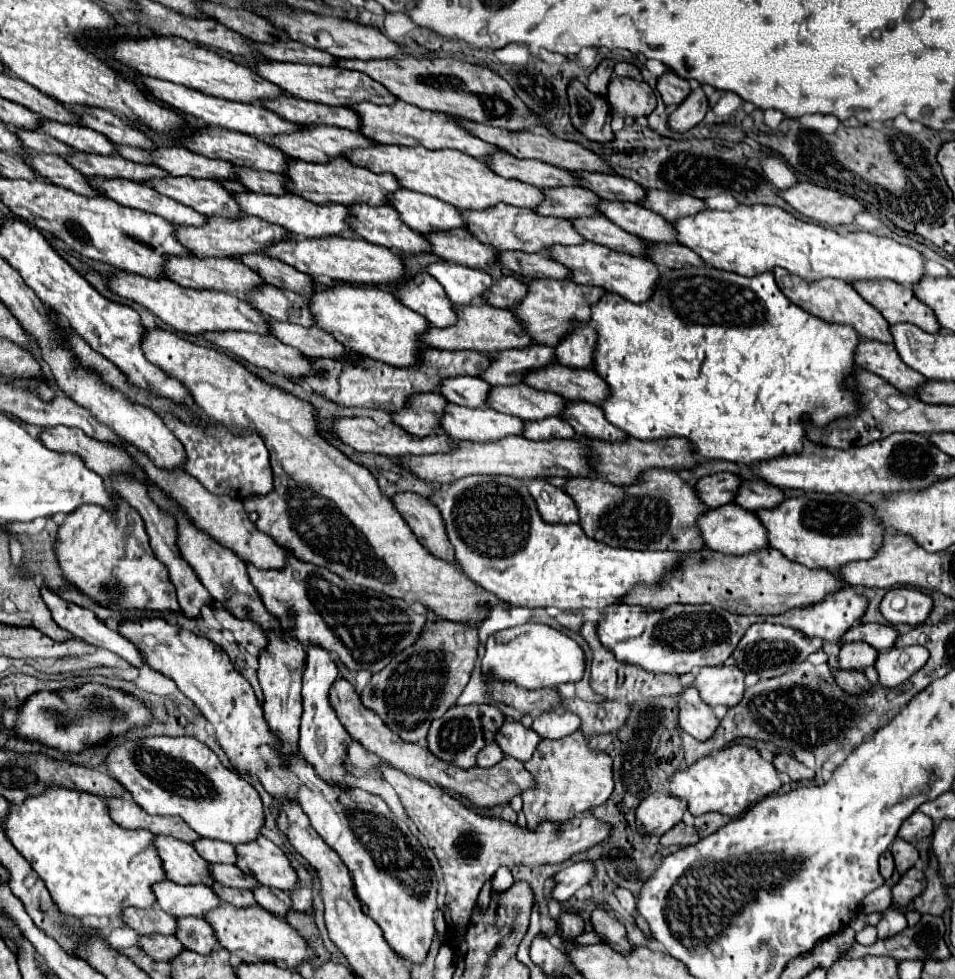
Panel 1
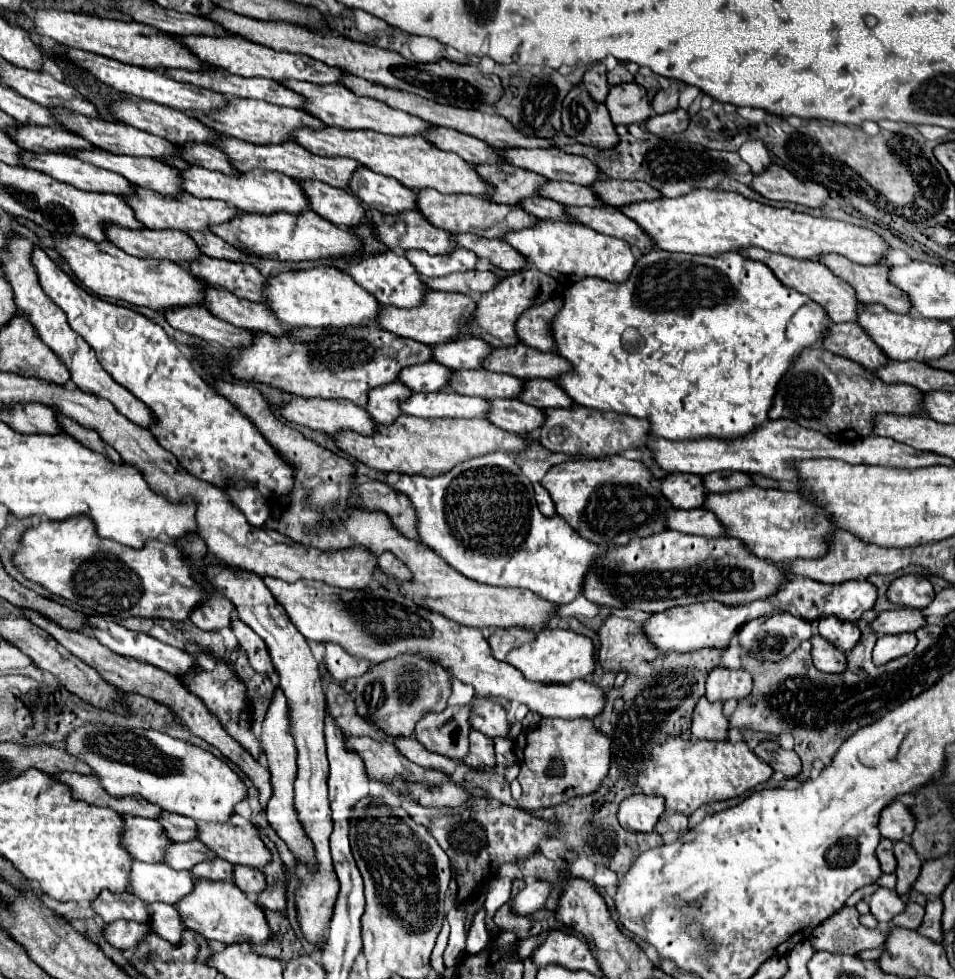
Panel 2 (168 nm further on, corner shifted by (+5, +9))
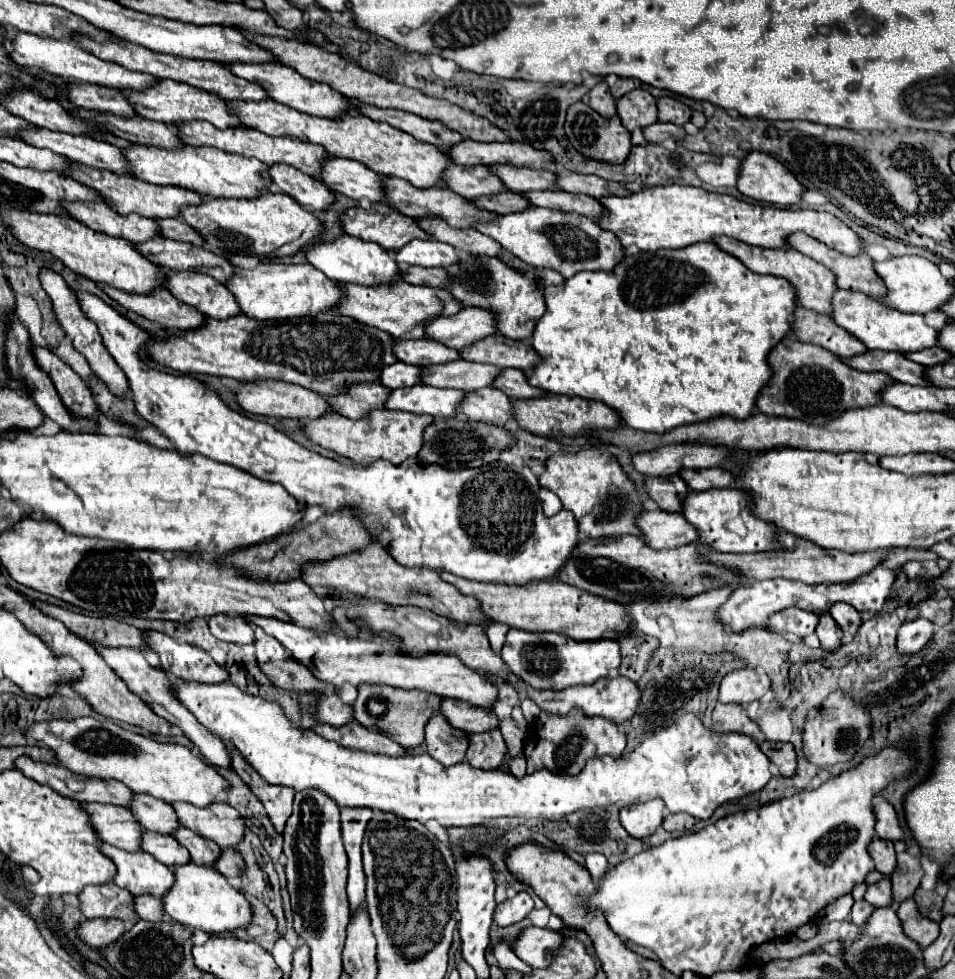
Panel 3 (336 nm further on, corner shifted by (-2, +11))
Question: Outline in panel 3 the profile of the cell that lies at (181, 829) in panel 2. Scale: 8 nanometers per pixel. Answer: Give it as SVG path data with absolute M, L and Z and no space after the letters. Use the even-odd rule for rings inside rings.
M135 795L135 803L129 809L147 831L173 835L181 825L175 809L169 803L151 799L151 795Z

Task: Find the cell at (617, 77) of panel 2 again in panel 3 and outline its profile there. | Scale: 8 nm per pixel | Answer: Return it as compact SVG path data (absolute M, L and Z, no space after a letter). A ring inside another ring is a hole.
M607 77L607 83L609 83L609 89L611 89L611 95L615 99L619 99L621 95L633 91L637 87L637 81L635 79L621 79L621 77Z

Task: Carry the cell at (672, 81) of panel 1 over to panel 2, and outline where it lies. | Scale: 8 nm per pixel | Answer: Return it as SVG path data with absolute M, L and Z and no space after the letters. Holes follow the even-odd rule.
M672 83L668 89L660 89L652 101L652 107L658 115L662 113L670 113L670 111L676 111L678 109L678 95L680 95L680 89L682 85L680 83Z

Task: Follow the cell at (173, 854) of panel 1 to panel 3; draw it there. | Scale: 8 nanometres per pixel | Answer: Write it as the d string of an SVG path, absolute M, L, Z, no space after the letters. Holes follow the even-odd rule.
M85 803L87 813L91 813L93 827L103 843L125 851L139 851L143 843L143 825L135 821L135 815L129 807L119 805L101 805L101 803Z

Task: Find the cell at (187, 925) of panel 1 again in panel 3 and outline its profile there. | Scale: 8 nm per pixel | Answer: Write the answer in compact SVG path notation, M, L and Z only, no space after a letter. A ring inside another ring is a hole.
M139 895L139 897L135 897L135 911L137 911L137 915L141 919L151 921L151 923L163 921L163 917L165 917L163 901L157 899L157 897L151 897L151 895Z

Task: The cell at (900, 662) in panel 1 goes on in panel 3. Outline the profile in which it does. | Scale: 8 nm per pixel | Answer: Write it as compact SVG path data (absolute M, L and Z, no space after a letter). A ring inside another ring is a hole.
M915 619L903 623L897 631L897 651L901 655L917 653L933 635L933 625L927 619Z

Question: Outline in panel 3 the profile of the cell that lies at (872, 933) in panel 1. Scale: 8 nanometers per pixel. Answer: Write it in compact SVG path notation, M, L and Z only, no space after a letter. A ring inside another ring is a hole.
M855 901L853 909L851 909L849 916L845 921L855 923L855 925L858 926L863 926L867 923L867 919L871 917L871 913L873 913L873 907L871 907L871 905L867 905L865 901Z

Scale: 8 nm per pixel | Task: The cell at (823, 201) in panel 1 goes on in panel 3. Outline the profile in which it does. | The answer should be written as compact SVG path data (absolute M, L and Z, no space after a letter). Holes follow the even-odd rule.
M751 151L741 161L737 189L757 201L783 207L801 203L801 197L807 191L783 163L763 151Z

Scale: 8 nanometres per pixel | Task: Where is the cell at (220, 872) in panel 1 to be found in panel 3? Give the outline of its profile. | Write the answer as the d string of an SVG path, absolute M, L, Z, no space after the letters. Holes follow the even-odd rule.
M145 831L143 851L151 853L157 861L165 863L167 867L177 867L177 865L189 863L187 849L177 839L173 839L171 835L159 835L153 831Z

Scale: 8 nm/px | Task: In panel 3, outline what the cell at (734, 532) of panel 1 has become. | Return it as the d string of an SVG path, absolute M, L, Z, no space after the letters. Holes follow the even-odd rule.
M663 509L643 511L639 527L647 543L657 549L671 549L699 539L699 531L681 513L669 513Z

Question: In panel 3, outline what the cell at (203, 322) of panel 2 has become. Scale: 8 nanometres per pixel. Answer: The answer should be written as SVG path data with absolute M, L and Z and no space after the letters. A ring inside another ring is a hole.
M99 285L99 287L111 299L115 299L119 305L123 305L151 321L157 321L171 331L199 329L205 321L205 315L201 315L195 307L181 303L167 289L159 289L157 293L151 293L151 295L131 295L131 293L123 293L123 291L107 287L107 285Z

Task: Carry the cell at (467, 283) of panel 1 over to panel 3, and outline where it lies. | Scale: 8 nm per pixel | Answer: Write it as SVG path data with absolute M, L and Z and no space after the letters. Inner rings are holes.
M413 239L395 253L395 261L419 267L449 267L459 263L459 255L455 247L447 243L435 239Z

